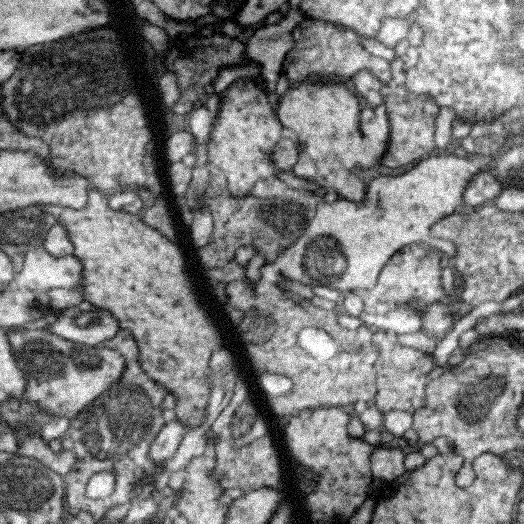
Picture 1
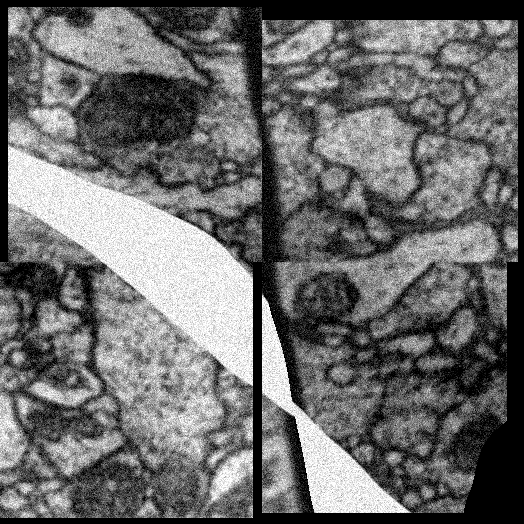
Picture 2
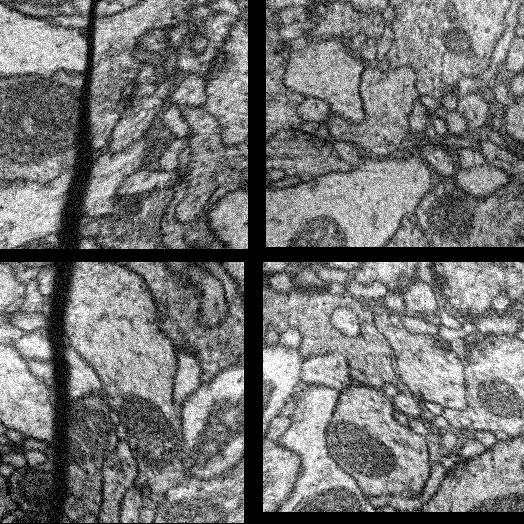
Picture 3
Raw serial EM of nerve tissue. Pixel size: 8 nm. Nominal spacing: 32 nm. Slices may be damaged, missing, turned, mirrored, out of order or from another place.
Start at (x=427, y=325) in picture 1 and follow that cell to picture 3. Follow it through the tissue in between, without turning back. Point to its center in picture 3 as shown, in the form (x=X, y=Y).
(x=423, y=298)

